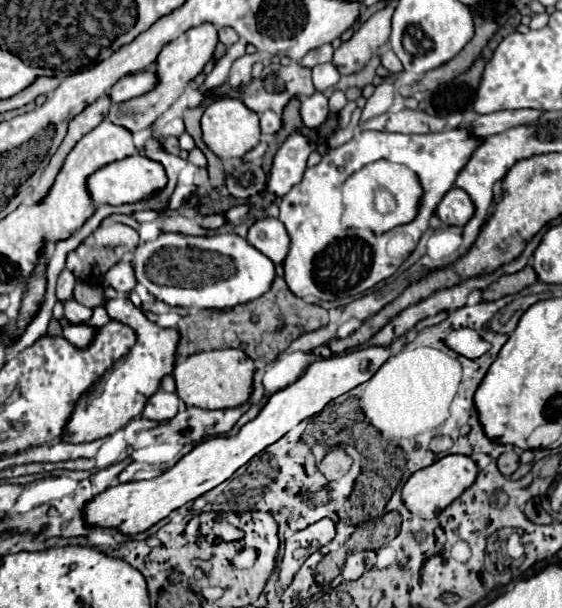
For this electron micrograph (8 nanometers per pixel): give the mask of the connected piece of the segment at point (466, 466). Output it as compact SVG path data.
M447 455L433 465L413 473L403 485L403 503L407 509L423 519L437 517L445 507L449 507L465 489L469 489L477 479L477 465L465 455Z

